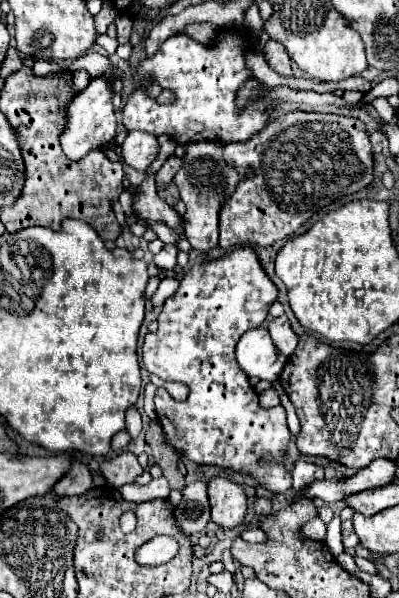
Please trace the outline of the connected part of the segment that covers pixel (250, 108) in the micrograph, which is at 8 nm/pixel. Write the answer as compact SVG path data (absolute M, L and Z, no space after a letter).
M222 31L220 43L200 45L186 35L168 37L158 53L152 59L144 59L140 65L142 85L150 83L148 77L154 75L156 83L164 89L170 89L176 95L172 105L158 105L154 99L144 97L144 89L138 89L130 95L124 111L122 125L132 131L148 131L154 135L168 135L180 145L192 141L248 141L268 123L270 113L278 103L268 101L250 101L244 111L238 111L234 99L238 87L252 77L252 71L244 65L244 37L240 31Z

